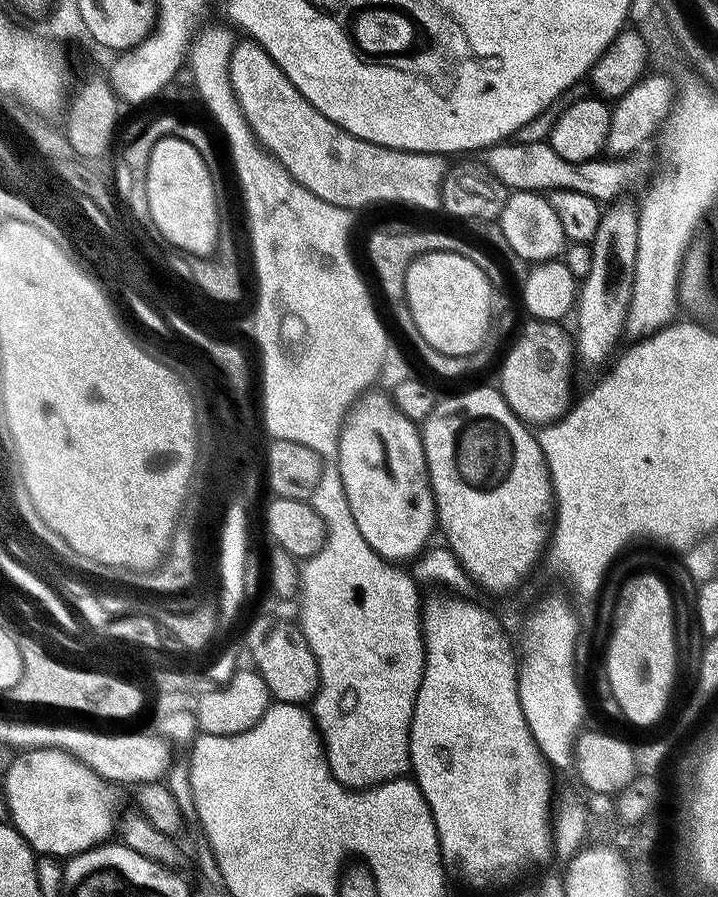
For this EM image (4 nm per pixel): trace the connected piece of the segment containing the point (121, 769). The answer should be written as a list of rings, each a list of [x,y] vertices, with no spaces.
[[[71,725],[60,740],[52,736],[52,748],[58,749],[60,744],[72,744],[72,748],[66,749],[66,753],[78,758],[84,765],[110,784],[122,783],[137,786],[144,783],[159,782],[164,778],[172,762],[172,750],[168,740],[159,734],[100,734],[90,732]]]

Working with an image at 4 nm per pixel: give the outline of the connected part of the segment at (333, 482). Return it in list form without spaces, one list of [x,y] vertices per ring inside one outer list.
[[[325,467],[321,471],[319,480],[311,489],[310,503],[312,509],[322,518],[326,526],[324,529],[324,541],[320,543],[320,549],[313,556],[307,557],[298,568],[298,601],[300,600],[299,627],[302,629],[306,642],[318,662],[320,671],[320,689],[310,704],[310,711],[314,717],[314,723],[319,731],[320,739],[324,741],[324,753],[328,756],[328,765],[332,776],[345,788],[359,790],[362,788],[374,788],[377,784],[384,784],[388,780],[401,779],[409,771],[408,758],[408,731],[412,728],[412,711],[416,705],[416,695],[420,689],[420,679],[424,673],[424,636],[420,633],[420,610],[422,607],[421,589],[414,579],[411,571],[404,572],[399,563],[384,560],[362,538],[358,526],[354,522],[354,514],[350,510],[350,502],[346,498],[346,490],[342,486],[342,478],[335,467]]]

